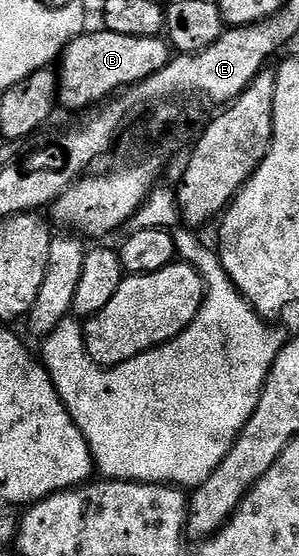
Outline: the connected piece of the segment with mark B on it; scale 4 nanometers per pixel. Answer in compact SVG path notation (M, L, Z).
M87 31L70 42L60 58L62 73L58 77L58 101L70 109L89 110L105 102L114 95L109 93L114 93L125 85L134 87L147 81L149 77L159 73L170 60L172 46L169 40L162 37L133 37L105 31Z

